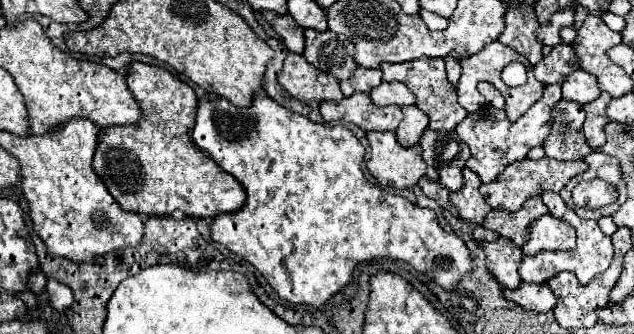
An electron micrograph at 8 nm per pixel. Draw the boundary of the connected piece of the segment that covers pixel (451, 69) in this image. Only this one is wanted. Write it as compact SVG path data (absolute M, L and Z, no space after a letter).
M447 56L443 58L443 60L445 62L448 80L451 82L451 84L453 84L453 86L456 87L459 82L459 78L461 76L460 62L459 60L451 56Z

